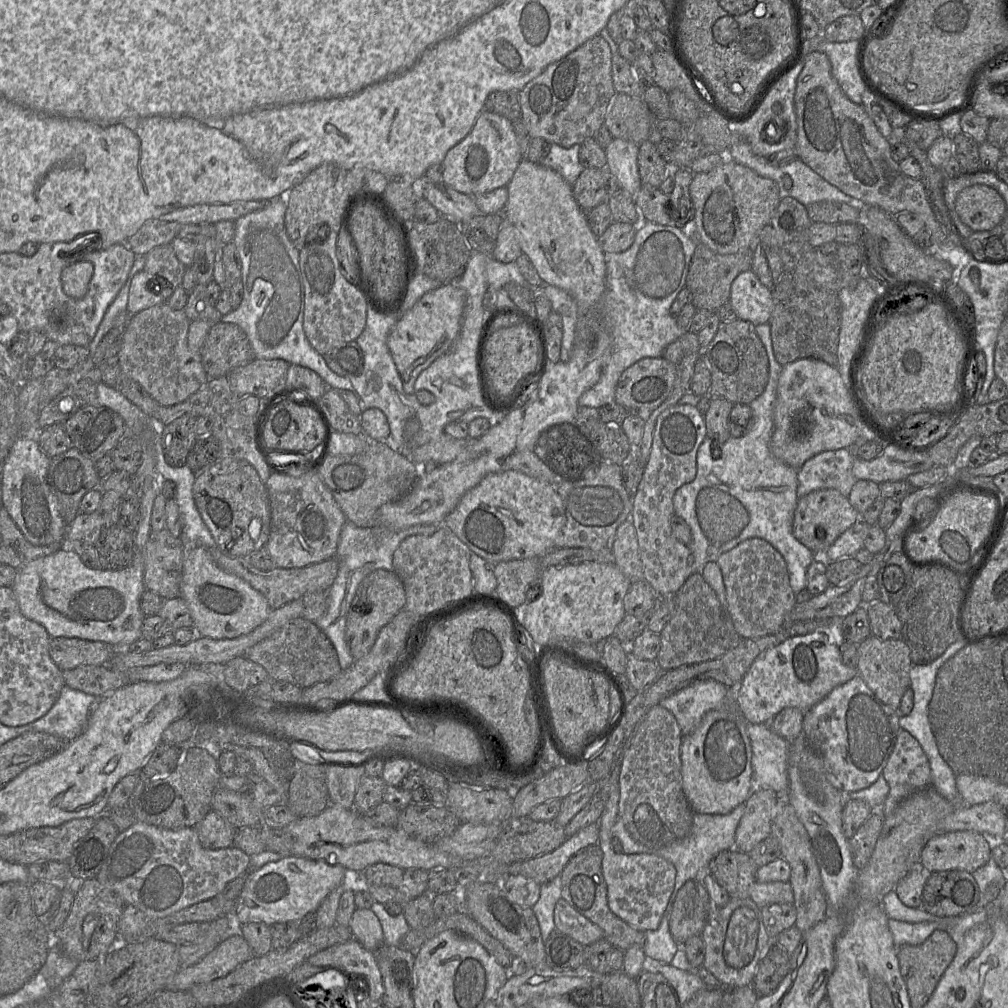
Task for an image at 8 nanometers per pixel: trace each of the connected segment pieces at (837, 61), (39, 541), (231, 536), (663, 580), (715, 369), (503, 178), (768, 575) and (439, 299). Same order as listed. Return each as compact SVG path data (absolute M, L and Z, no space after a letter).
M851 40L832 43L825 41L818 45L817 52L827 55L831 73L844 94L854 103L862 103L866 81L861 70L861 51L864 42Z
M19 437L5 459L1 473L2 507L7 510L25 539L36 546L62 542L68 527L60 513L58 500L46 482L49 464L50 458L40 449L37 437Z
M220 459L195 476L195 505L217 547L233 557L249 557L266 546L271 509L268 492L257 471L245 460Z
M676 404L657 418L650 456L633 498L631 512L643 566L643 579L657 596L673 596L694 573L693 555L689 547L673 535L671 519L675 514L674 494L678 488L695 478L697 451L705 438L704 415L696 406Z
M739 318L721 322L713 340L703 349L703 355L712 375L710 389L705 395L711 400L726 399L733 404L750 404L763 393L769 377L769 359L751 322Z
M484 110L469 134L447 152L442 162L443 182L469 196L487 193L507 186L522 159L512 121Z
M749 538L717 559L726 591L727 611L734 628L743 639L754 639L783 630L787 616L796 604L795 594L789 584L787 565L781 554L762 538Z
M455 283L441 285L424 294L406 311L387 338L387 345L402 378L404 390L413 394L419 374L446 354L459 336L466 293Z

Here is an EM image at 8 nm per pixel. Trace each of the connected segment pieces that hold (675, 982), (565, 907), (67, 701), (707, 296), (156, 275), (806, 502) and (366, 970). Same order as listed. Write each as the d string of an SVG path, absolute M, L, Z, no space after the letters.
M650 959L644 961L643 970L662 974L676 990L681 1005L698 991L707 988L695 971L676 969L669 964Z
M560 898L555 905L554 924L556 929L584 947L604 939L603 930L577 912L563 898Z
M64 686L53 707L43 717L32 722L34 728L31 732L45 732L65 741L72 741L86 729L89 716L97 701L98 698L94 695Z
M697 243L686 280L686 287L692 294L692 304L697 310L708 310L716 313L721 306L730 301L734 279L742 272L751 271L752 265L753 249L721 255L713 252L707 246Z
M170 243L156 247L144 256L146 259L144 270L150 275L150 284L155 284L156 294L167 300L177 287L182 286L187 267L179 261Z
M817 490L798 499L792 525L793 535L814 554L822 554L859 519L860 515L851 505L848 497L842 495L838 490Z
M353 938L347 942L319 951L310 956L307 962L313 966L340 969L357 974L357 976L347 977L349 980L354 980L353 982L349 981L348 985L354 985L354 987L358 986L358 989L361 989L361 994L364 993L363 989L366 987L366 993L369 993L369 998L375 1002L381 1002L384 995L384 984L375 953L364 948L356 939Z

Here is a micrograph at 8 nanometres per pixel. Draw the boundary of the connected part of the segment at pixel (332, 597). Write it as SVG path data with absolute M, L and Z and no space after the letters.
M351 521L345 522L334 556L338 561L339 570L335 581L328 590L328 607L324 615L313 622L333 644L342 670L349 668L355 661L348 649L345 633L349 607L360 582L375 570L392 571L393 554L405 538L412 535L430 536L438 530L438 527L439 525L422 524L401 530L384 530L380 526L360 528Z

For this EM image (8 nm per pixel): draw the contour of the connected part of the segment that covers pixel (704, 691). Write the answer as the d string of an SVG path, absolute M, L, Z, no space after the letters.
M698 679L688 686L671 693L663 698L659 705L669 710L677 720L683 736L693 732L701 723L704 715L710 710L727 707L729 710L736 710L736 699L739 684L726 687L713 679Z

